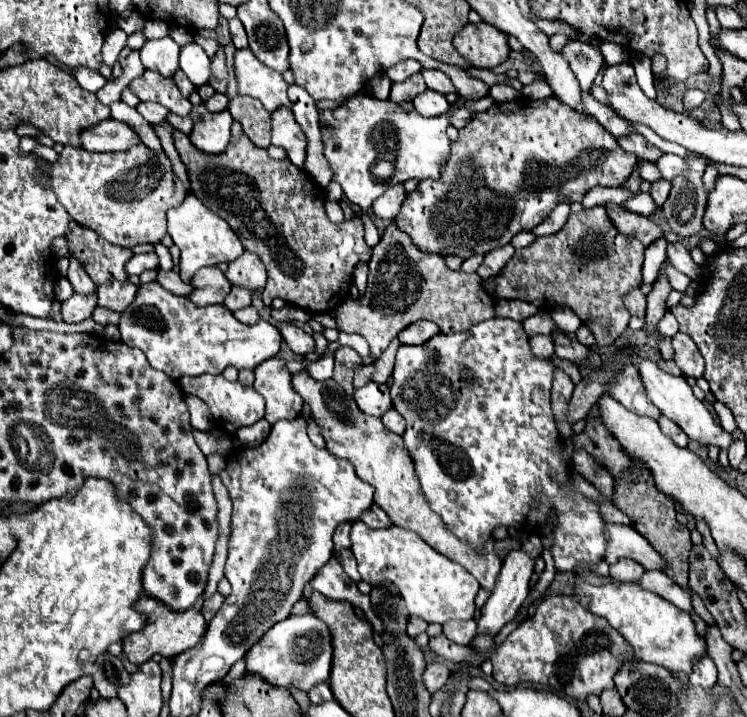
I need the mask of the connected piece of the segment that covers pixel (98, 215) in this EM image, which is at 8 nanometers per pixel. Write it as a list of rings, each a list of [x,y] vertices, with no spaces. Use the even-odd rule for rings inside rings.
[[[142,142],[134,148],[128,148],[126,152],[88,152],[84,148],[64,146],[50,172],[50,186],[56,192],[58,202],[70,212],[70,216],[84,228],[98,232],[104,240],[122,248],[160,242],[166,236],[166,212],[172,206],[178,206],[188,194],[184,184],[174,174],[166,152],[150,152],[150,148],[146,148],[146,144]]]

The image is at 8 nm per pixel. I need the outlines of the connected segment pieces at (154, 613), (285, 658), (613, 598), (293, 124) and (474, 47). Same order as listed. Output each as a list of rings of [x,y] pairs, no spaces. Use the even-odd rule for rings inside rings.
[[[142,596],[136,602],[136,608],[140,612],[144,612],[150,618],[150,622],[140,632],[128,634],[122,640],[122,644],[124,644],[124,654],[128,656],[128,660],[138,664],[138,666],[142,662],[150,660],[154,654],[162,654],[164,658],[174,658],[182,650],[196,646],[198,640],[206,632],[206,620],[204,620],[202,612],[196,608],[188,608],[186,612],[174,612],[172,608],[166,608],[166,604],[158,604],[158,600],[154,600],[152,596]]]
[[[304,614],[304,616],[288,616],[280,624],[274,624],[246,654],[246,672],[260,674],[266,682],[274,686],[296,686],[302,690],[312,688],[314,684],[326,682],[330,678],[330,668],[332,668],[332,636],[330,628],[314,614]]]
[[[578,578],[572,584],[572,596],[588,598],[588,610],[596,616],[606,618],[610,626],[614,626],[634,648],[634,656],[642,662],[658,664],[672,672],[690,674],[694,662],[698,662],[698,658],[706,654],[706,642],[696,634],[694,620],[686,612],[674,608],[674,604],[662,600],[658,594],[642,590],[638,582],[608,582],[594,586]]]
[[[278,108],[272,114],[272,144],[282,146],[290,162],[302,168],[302,158],[306,156],[306,136],[288,108]]]
[[[486,22],[464,26],[462,32],[456,34],[454,46],[474,68],[494,68],[510,54],[508,36]]]

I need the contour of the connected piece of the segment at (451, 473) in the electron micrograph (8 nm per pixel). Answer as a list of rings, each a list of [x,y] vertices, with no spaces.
[[[492,318],[492,320],[484,320],[480,324],[476,324],[474,328],[470,328],[468,332],[456,332],[456,334],[436,334],[434,338],[430,338],[428,342],[420,344],[420,346],[400,346],[398,354],[396,354],[396,366],[394,366],[394,374],[392,374],[394,382],[390,386],[390,394],[392,394],[392,404],[394,408],[406,418],[406,432],[404,432],[404,444],[410,452],[410,456],[414,458],[416,464],[416,474],[422,486],[422,492],[430,504],[430,508],[442,516],[442,520],[446,522],[446,526],[462,540],[466,540],[468,544],[482,548],[484,540],[492,534],[492,530],[500,524],[504,526],[512,526],[512,524],[522,524],[522,526],[542,526],[548,520],[548,512],[550,508],[554,508],[558,512],[558,528],[554,534],[554,546],[552,546],[552,556],[556,560],[556,568],[562,572],[572,572],[574,566],[578,562],[592,562],[596,564],[598,560],[602,560],[604,556],[604,548],[606,548],[606,536],[604,536],[604,520],[600,516],[598,506],[584,498],[582,494],[572,494],[566,488],[566,478],[570,474],[570,466],[564,462],[564,458],[560,456],[560,434],[556,430],[556,422],[554,422],[554,414],[550,408],[550,388],[552,388],[552,362],[550,360],[542,360],[530,354],[528,348],[528,334],[524,332],[522,324],[516,320],[504,320],[504,318]]]

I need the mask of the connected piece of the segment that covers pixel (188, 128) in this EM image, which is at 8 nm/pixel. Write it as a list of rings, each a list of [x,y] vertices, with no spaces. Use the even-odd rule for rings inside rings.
[[[168,114],[168,122],[176,128],[176,130],[180,130],[180,132],[184,132],[184,134],[190,134],[192,132],[192,120],[190,120],[190,116],[176,116],[176,114]]]

